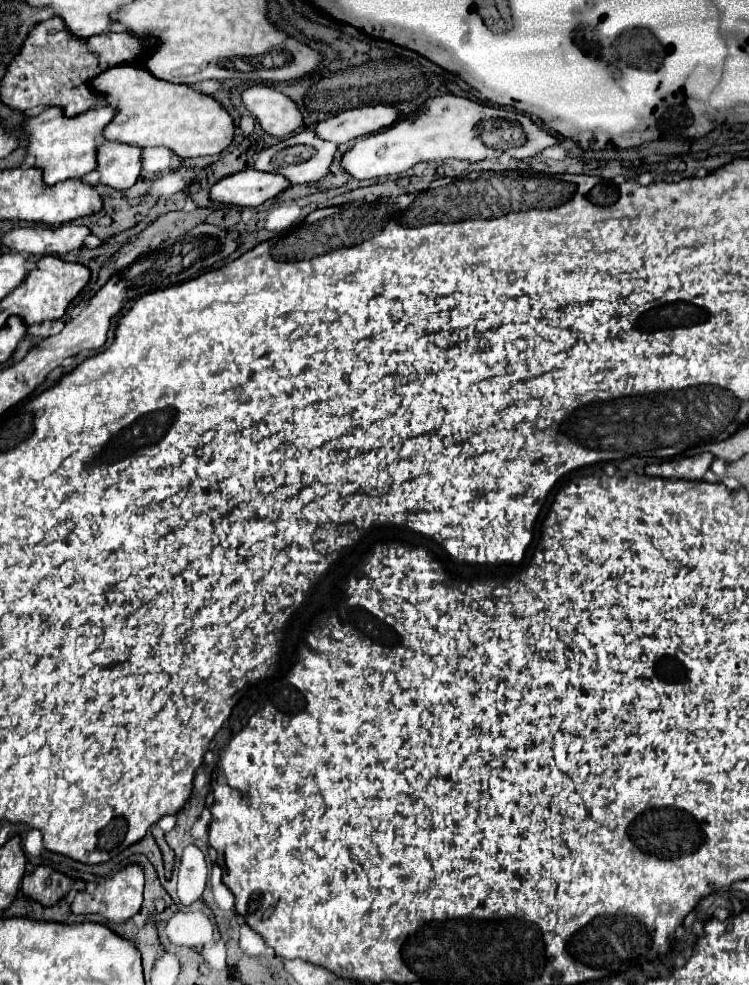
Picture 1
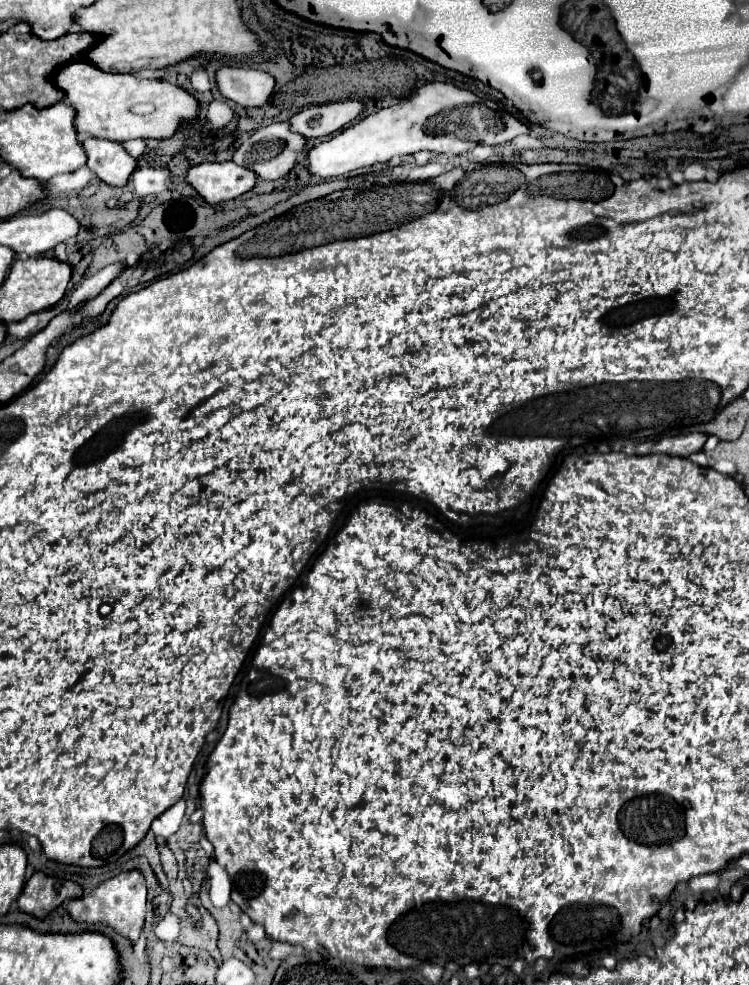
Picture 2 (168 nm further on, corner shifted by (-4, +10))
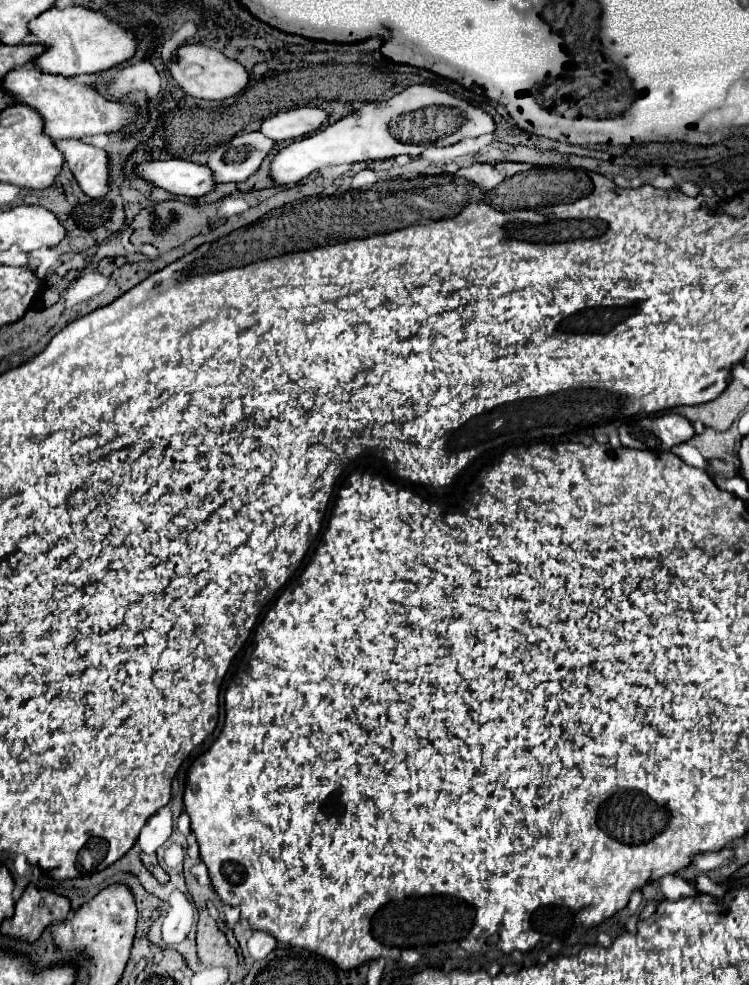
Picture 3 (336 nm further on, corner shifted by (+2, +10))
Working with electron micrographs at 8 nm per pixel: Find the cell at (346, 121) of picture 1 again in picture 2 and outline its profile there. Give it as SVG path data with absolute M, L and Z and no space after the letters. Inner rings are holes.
M357 100L307 106L289 118L289 128L291 132L297 132L305 138L329 136L355 120L363 112L363 108L365 106Z

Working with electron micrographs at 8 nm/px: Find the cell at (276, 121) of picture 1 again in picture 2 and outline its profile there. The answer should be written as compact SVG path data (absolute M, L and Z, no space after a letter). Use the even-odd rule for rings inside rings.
M221 66L215 72L215 80L223 98L251 108L261 108L269 104L275 88L273 76L243 66Z

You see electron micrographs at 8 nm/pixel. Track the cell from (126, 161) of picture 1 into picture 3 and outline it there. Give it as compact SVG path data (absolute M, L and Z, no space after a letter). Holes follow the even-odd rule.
M57 140L65 162L75 174L83 192L91 198L103 198L111 190L109 184L109 156L105 150L85 144L81 140Z

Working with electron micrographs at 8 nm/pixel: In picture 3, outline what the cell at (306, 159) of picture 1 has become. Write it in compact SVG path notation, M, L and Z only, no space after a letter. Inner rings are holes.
M263 132L241 134L231 142L219 146L207 164L215 172L215 180L239 184L259 170L275 146L277 142L267 138Z

